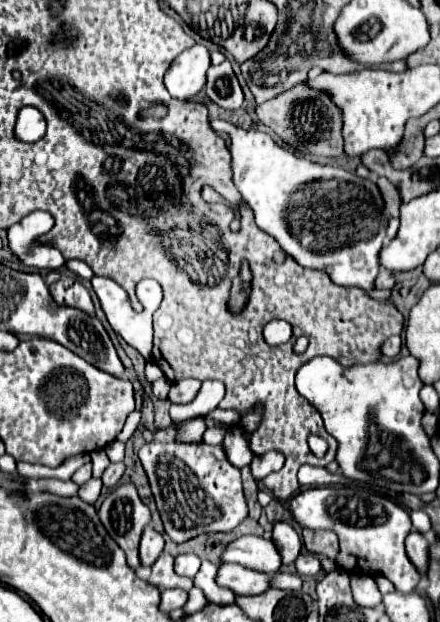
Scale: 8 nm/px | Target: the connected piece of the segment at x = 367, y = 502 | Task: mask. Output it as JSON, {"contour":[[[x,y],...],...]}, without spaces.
{"contour":[[[324,486],[324,488],[302,488],[292,500],[292,514],[300,526],[306,528],[330,528],[340,538],[338,566],[346,572],[358,568],[358,560],[366,560],[366,572],[380,572],[386,576],[398,592],[412,592],[420,582],[422,574],[408,560],[404,550],[404,538],[412,530],[410,514],[404,506],[364,488],[350,486]]]}

